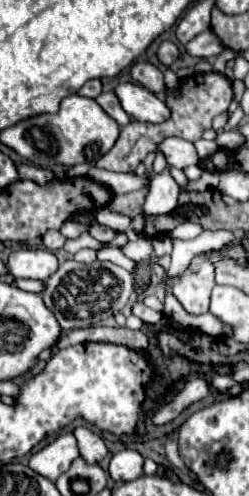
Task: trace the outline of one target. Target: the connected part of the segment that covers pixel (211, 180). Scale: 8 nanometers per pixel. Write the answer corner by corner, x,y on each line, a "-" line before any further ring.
203,172
203,176
199,178
199,180
195,180
195,182
189,182
187,184
187,188
183,188
183,190
189,190
189,192
197,192
197,190
211,190
211,188
215,188
217,186
217,182
219,182
219,174
217,172

